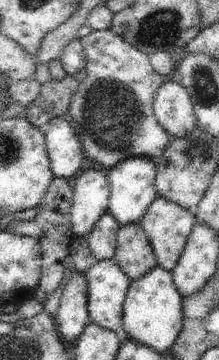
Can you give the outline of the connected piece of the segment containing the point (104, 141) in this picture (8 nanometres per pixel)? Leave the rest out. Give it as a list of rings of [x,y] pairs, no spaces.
[[[93,30],[80,39],[86,63],[86,77],[72,95],[67,117],[75,126],[85,155],[110,171],[130,156],[145,156],[154,163],[171,139],[153,113],[157,90],[170,76],[156,73],[149,55],[113,33]]]

